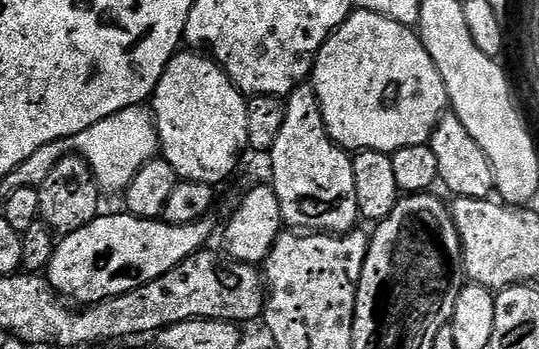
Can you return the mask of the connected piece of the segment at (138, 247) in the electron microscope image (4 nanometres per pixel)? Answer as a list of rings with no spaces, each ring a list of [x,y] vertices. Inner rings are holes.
[[[127,212],[101,213],[86,228],[63,235],[46,271],[48,283],[65,300],[76,304],[101,302],[122,296],[150,280],[158,280],[170,268],[182,264],[191,254],[205,249],[212,234],[211,221],[171,226],[155,218],[136,218]],[[76,301],[76,302],[74,302]]]

